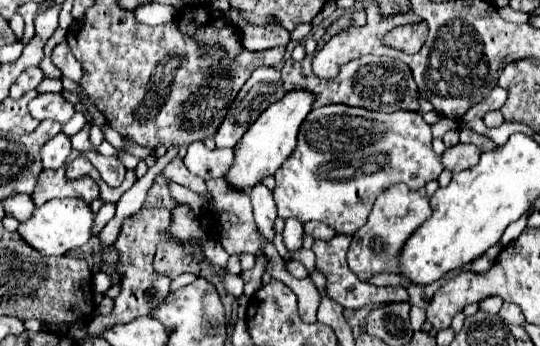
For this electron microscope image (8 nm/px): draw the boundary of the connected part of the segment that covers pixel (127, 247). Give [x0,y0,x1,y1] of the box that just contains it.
[102,208,182,326]

